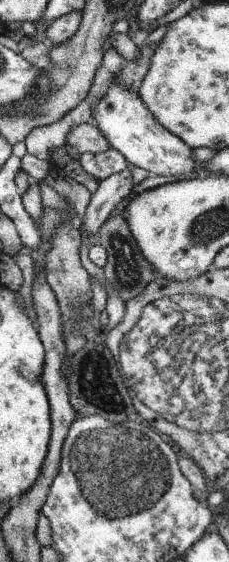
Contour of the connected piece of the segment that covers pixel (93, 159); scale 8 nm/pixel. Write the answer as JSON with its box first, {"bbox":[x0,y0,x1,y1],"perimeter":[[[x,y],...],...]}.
{"bbox":[79,148,130,181],"perimeter":[[[113,148],[101,154],[83,153],[79,161],[85,172],[97,181],[105,180],[112,174],[123,172],[125,168],[130,167],[123,154]]]}

